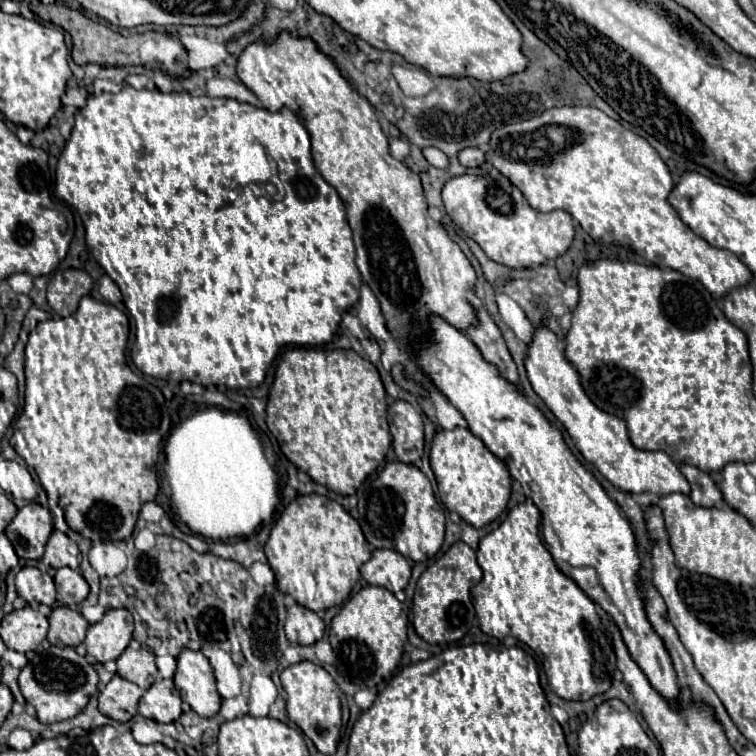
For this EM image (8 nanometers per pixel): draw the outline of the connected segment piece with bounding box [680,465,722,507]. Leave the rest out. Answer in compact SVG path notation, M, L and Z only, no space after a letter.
M680 465L680 471L692 485L690 499L698 507L714 507L718 501L722 501L722 493L708 473L704 473L692 465Z

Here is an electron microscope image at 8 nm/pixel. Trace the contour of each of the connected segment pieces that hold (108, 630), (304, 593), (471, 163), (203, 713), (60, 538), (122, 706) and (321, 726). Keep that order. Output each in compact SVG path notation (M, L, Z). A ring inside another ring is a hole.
M108 609L104 617L90 625L86 633L88 655L96 661L106 663L118 659L122 651L128 647L134 631L134 619L128 609Z
M310 493L298 495L280 515L264 545L278 587L306 609L324 611L342 605L360 579L360 565L372 555L352 515L336 501Z
M466 147L460 151L460 163L466 167L478 167L486 161L486 151L480 147Z
M182 649L176 661L178 669L174 673L174 685L180 689L182 701L186 701L200 717L214 717L220 711L222 697L216 689L210 661L202 651L192 649Z
M52 531L50 539L46 543L46 553L44 553L42 561L54 569L60 569L60 567L78 569L80 559L82 557L80 557L78 545L68 535L64 535L62 531Z
M114 675L98 695L98 709L102 715L126 723L136 715L142 693L144 691L136 683Z
M300 661L290 667L286 667L280 673L282 687L286 691L286 713L292 723L296 723L306 737L312 739L316 749L324 755L336 753L336 743L340 739L340 727L342 727L342 703L344 695L330 677L330 673L314 665L310 661Z

